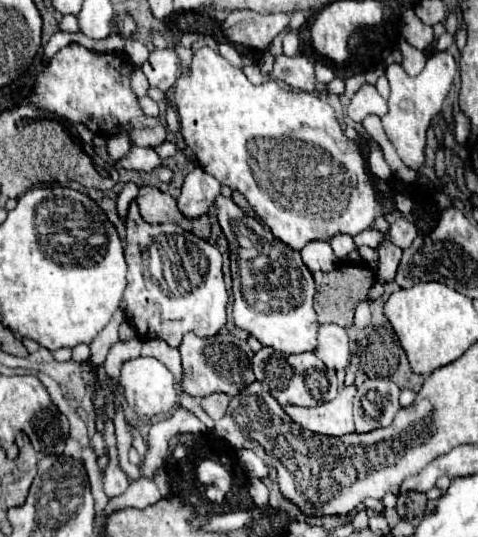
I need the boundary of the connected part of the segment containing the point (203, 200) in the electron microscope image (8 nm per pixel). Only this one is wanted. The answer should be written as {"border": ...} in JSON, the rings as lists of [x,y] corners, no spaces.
{"border":[[[196,167],[184,179],[178,209],[184,217],[198,219],[212,207],[218,193],[220,193],[220,181],[208,175],[202,167]]]}

